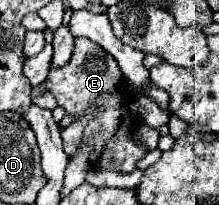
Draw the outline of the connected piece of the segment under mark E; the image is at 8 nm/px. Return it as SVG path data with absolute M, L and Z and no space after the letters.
M76 38L76 48L68 66L52 68L44 84L48 86L48 90L52 90L56 104L64 108L66 114L74 116L74 120L80 120L98 108L102 110L84 126L82 136L82 142L92 140L90 162L94 168L114 170L118 174L128 174L136 170L136 162L146 156L148 148L132 138L132 128L136 126L138 118L130 110L132 98L122 90L120 68L108 52L92 44L88 38Z

